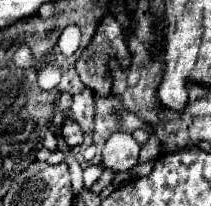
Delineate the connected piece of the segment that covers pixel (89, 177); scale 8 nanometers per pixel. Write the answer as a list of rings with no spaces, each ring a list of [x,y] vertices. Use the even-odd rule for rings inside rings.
[[[102,164],[99,165],[88,165],[83,169],[83,181],[84,187],[90,189],[93,183],[100,177],[100,174],[104,171]]]

